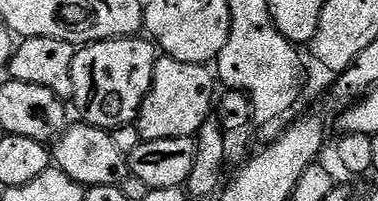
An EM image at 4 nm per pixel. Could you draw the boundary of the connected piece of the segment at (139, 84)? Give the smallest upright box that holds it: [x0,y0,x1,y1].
[72,36,159,130]

